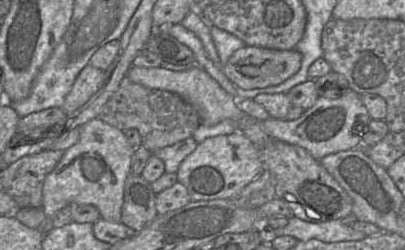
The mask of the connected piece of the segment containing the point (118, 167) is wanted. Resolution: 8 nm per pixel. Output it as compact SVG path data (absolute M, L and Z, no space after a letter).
M99 118L92 119L81 126L78 141L64 151L61 160L44 179L41 209L46 215L46 220L41 232L46 234L52 230L52 217L69 205L92 205L98 209L101 219L119 223L121 221L125 181L131 172L134 150L135 148L129 144L123 131Z

